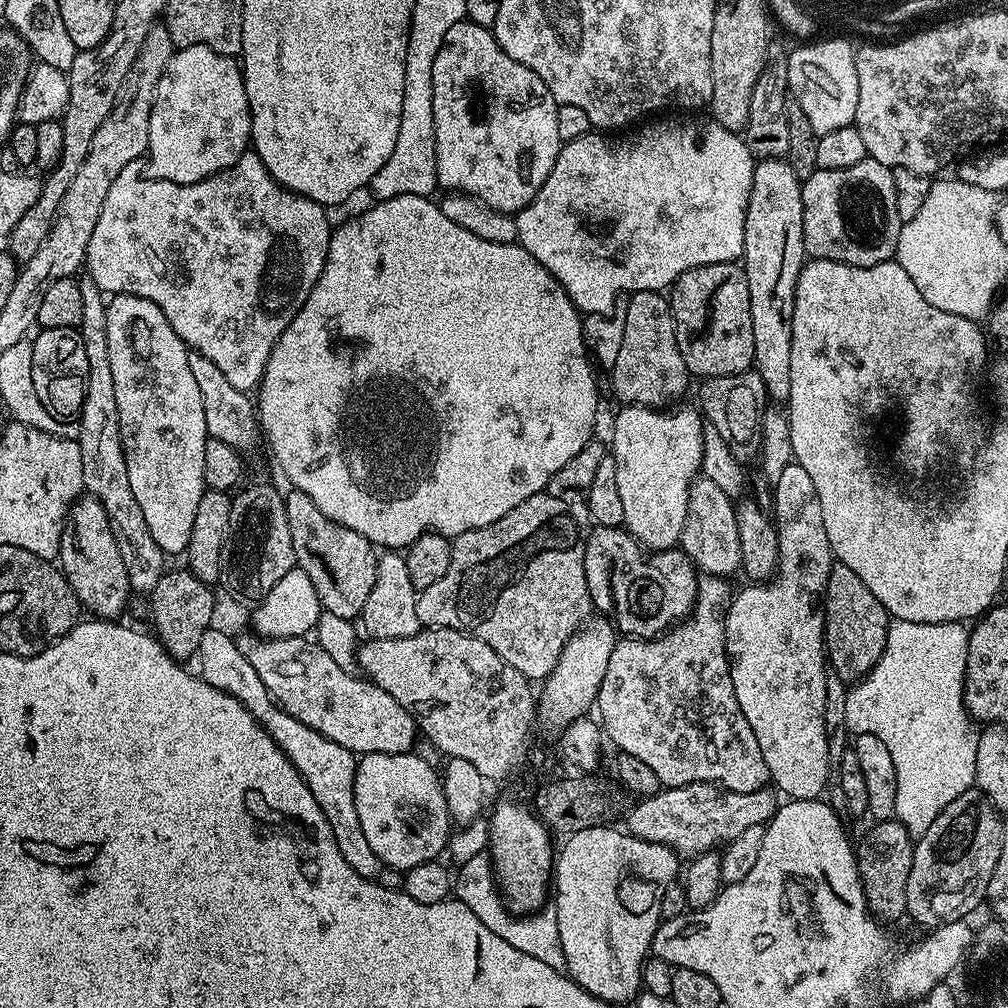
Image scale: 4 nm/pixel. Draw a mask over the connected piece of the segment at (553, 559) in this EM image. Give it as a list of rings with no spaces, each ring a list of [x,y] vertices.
[[[547,491],[526,498],[526,502],[514,506],[514,510],[510,510],[510,514],[498,518],[498,522],[494,522],[490,526],[466,530],[452,540],[450,567],[446,569],[446,575],[439,582],[434,582],[434,586],[430,586],[416,597],[416,609],[421,625],[426,628],[459,628],[462,632],[469,632],[474,638],[486,642],[486,646],[490,646],[490,650],[494,650],[494,654],[498,654],[507,664],[514,666],[514,670],[521,672],[530,682],[547,680],[548,675],[554,670],[566,642],[570,642],[573,634],[580,631],[582,625],[594,612],[590,590],[586,586],[586,570],[584,569],[584,555],[586,554],[589,531],[590,517],[587,503],[562,502],[562,498],[554,498],[548,495]]]

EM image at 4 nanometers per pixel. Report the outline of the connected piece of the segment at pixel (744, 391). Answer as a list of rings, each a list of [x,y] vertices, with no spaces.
[[[754,370],[733,376],[709,376],[700,388],[699,411],[703,419],[722,434],[730,454],[741,462],[755,461],[760,454],[762,442],[762,418],[765,408],[769,407],[770,397],[762,378]]]

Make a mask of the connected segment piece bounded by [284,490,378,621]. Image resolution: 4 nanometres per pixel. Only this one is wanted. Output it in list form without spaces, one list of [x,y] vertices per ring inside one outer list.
[[[292,490],[284,496],[286,506],[286,522],[290,522],[290,542],[294,542],[294,554],[296,555],[296,567],[310,578],[314,585],[314,594],[318,594],[320,606],[324,612],[338,614],[338,618],[346,618],[355,621],[363,613],[366,606],[366,598],[370,598],[370,590],[374,590],[374,578],[376,577],[377,549],[358,530],[350,530],[322,514],[318,506],[310,499],[310,494]]]

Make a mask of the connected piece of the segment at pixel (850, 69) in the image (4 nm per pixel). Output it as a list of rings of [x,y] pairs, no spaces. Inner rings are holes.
[[[848,38],[822,39],[805,43],[805,48],[787,53],[788,91],[791,99],[802,106],[802,114],[806,114],[810,126],[814,126],[817,137],[852,124],[858,110],[858,70],[856,48],[851,44],[853,41]]]

